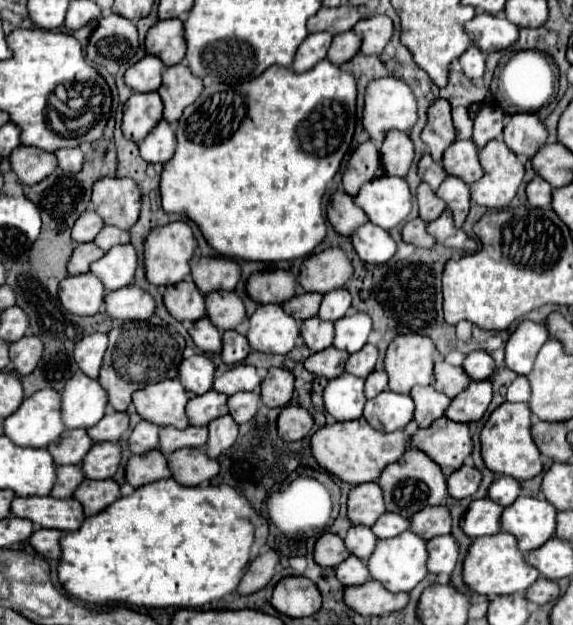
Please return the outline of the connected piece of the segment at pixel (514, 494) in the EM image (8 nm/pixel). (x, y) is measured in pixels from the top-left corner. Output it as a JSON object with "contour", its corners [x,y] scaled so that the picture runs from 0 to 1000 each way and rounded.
{"contour":[[[885,760],[864,763],[864,770],[853,776],[853,786],[850,786],[850,795],[878,811],[892,808],[906,792],[909,792],[906,770],[899,770],[895,763],[885,763]]]}

